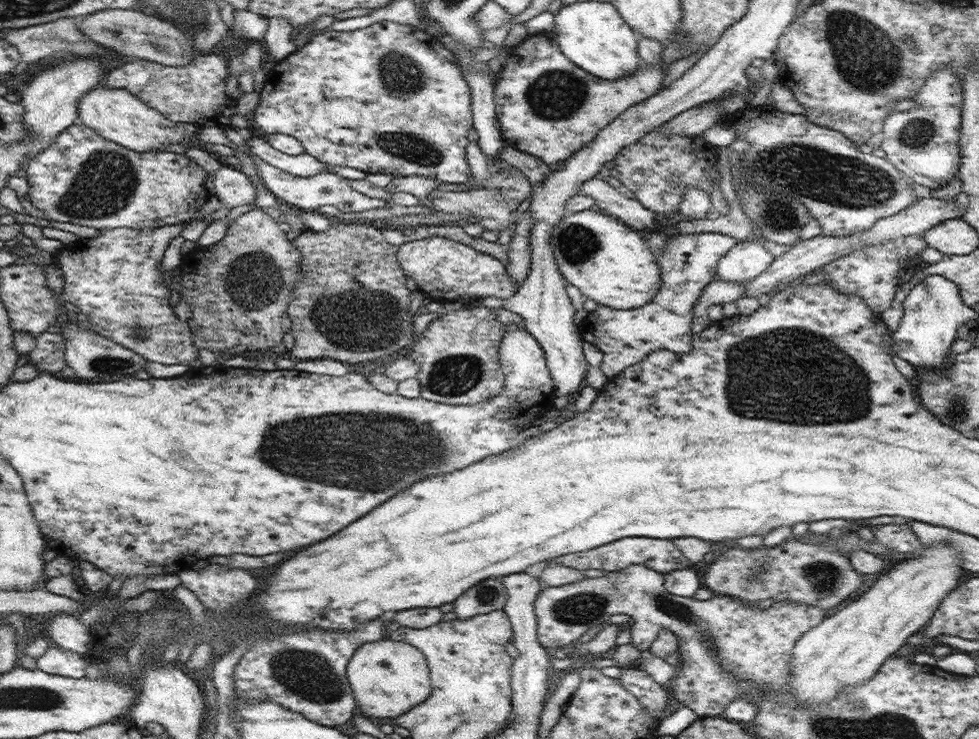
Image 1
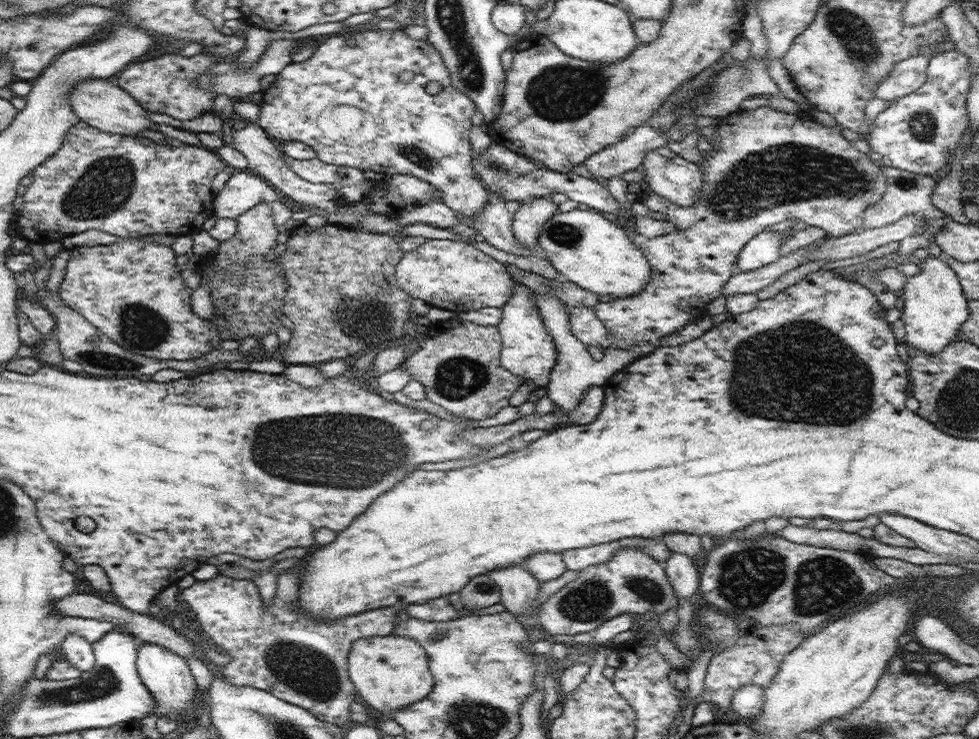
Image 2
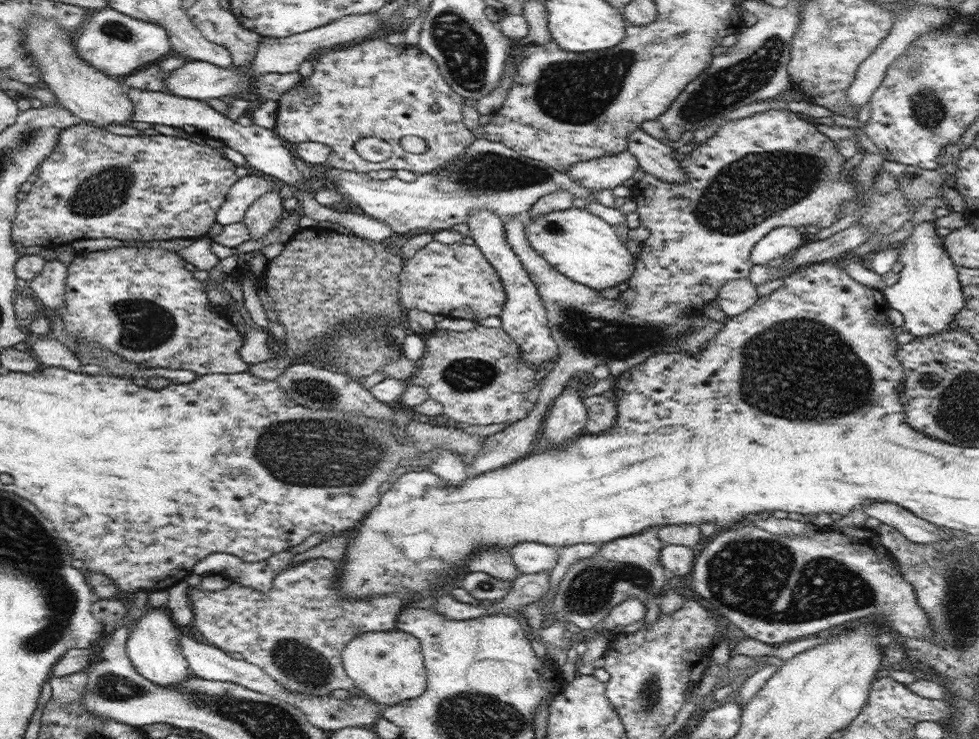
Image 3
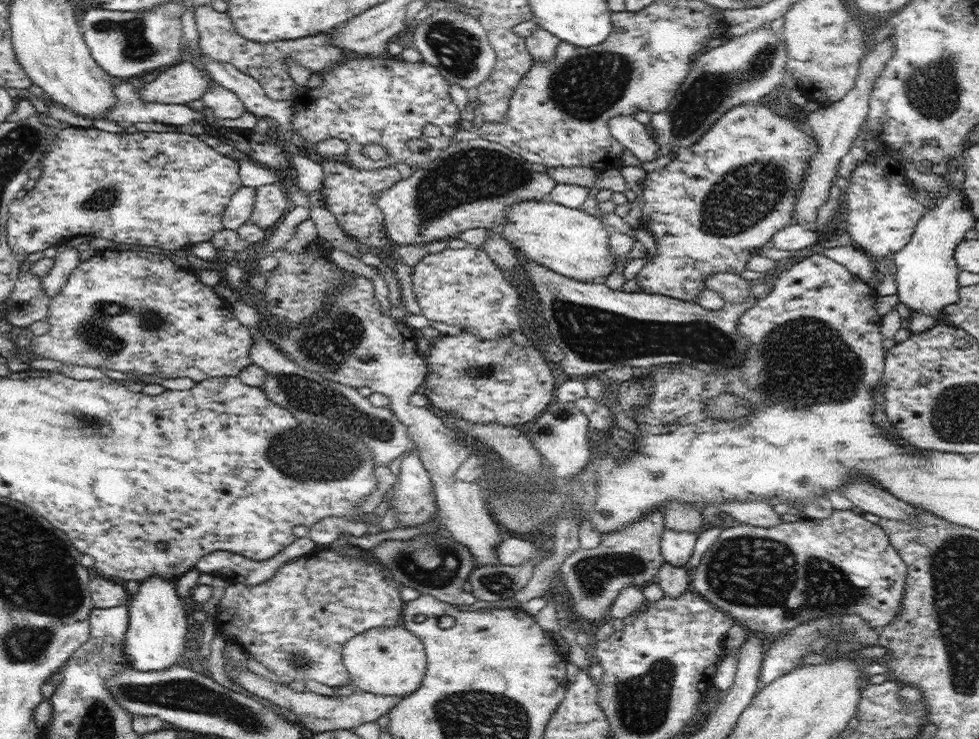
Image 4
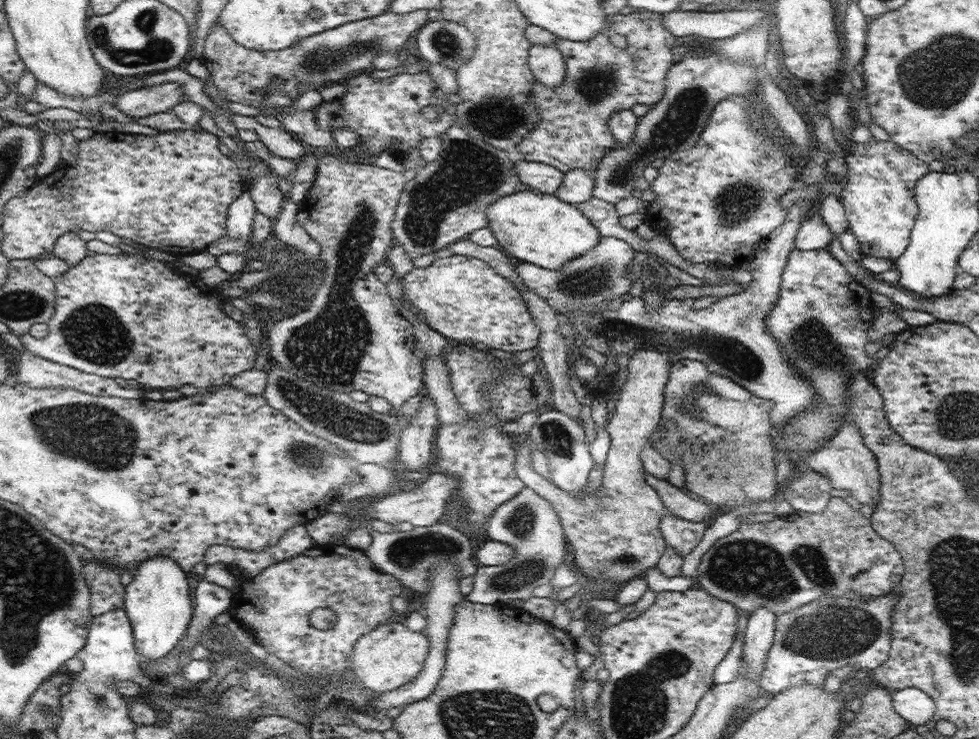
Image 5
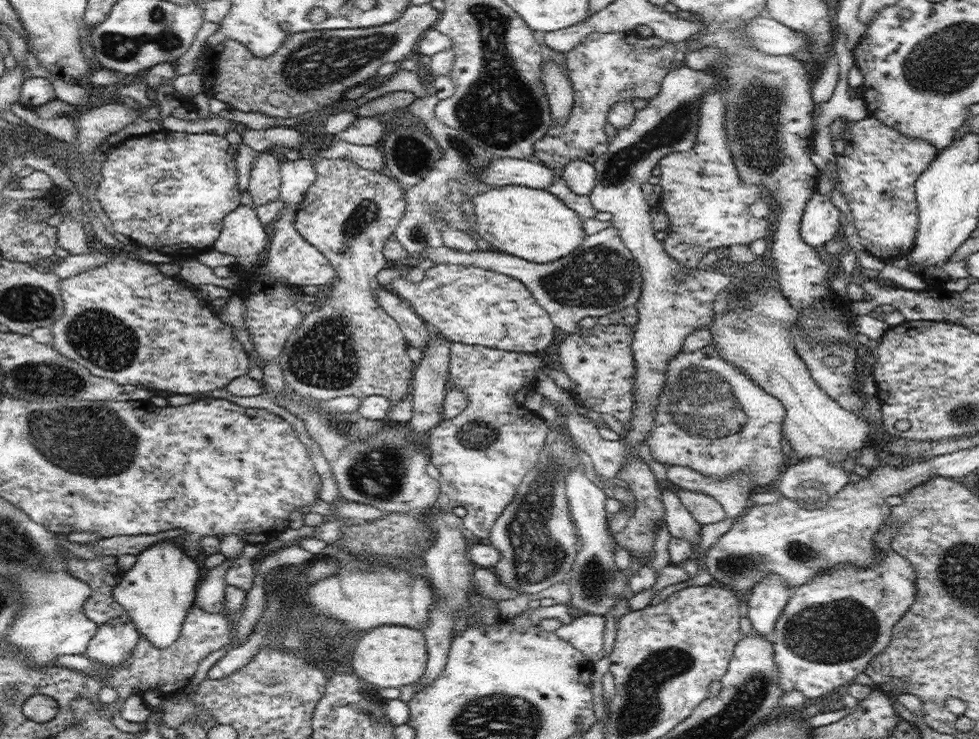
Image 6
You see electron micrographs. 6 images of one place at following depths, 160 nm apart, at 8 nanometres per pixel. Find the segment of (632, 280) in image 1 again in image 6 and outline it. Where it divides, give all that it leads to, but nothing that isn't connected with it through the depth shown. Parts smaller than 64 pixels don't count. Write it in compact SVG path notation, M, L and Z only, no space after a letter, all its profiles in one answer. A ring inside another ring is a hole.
M522 185L488 188L474 196L472 203L476 230L481 238L490 242L493 250L533 263L551 263L569 255L584 242L586 236L577 212L546 189Z

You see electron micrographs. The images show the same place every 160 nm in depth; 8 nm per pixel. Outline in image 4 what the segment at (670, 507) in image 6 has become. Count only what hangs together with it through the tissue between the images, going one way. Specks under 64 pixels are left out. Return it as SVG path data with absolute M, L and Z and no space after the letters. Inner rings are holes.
M665 529L661 538L664 562L669 562L675 567L686 565L692 556L698 537L699 534L692 534L692 532L674 532L674 530Z

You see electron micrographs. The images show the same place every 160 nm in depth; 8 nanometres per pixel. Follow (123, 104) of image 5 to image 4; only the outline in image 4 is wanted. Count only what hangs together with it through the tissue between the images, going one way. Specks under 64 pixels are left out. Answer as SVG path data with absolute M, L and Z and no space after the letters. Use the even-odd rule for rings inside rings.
M189 61L159 72L151 82L139 91L144 102L162 102L164 104L187 104L200 99L210 86L211 80Z

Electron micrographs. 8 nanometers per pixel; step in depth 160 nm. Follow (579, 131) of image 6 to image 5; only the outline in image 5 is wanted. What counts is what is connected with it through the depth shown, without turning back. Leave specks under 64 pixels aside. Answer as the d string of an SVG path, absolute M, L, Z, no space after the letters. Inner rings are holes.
M628 10L611 14L606 17L605 26L611 32L625 36L626 44L622 48L613 46L606 34L598 34L582 42L557 39L556 48L564 58L566 76L563 83L556 88L548 88L537 80L531 88L529 103L538 107L538 126L519 141L517 149L524 154L527 161L544 162L564 173L577 168L595 173L604 155L615 146L615 139L611 137L607 125L609 118L615 112L631 109L637 103L655 105L663 99L666 90L665 76L674 64L672 49L682 46L684 37L674 37L666 30L663 13L648 10Z

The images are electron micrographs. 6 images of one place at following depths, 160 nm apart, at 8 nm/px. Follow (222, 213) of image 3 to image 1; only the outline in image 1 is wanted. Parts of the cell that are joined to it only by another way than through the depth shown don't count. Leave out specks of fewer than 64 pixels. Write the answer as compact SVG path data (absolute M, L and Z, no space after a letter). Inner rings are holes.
M222 163L213 180L215 196L228 210L256 201L257 188L252 179L232 165Z

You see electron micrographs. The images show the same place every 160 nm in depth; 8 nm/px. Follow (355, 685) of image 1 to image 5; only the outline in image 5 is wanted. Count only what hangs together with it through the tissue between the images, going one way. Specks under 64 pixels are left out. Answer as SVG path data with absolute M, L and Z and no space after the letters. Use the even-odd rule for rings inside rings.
M385 622L358 639L348 663L364 686L378 694L400 688L416 679L424 668L428 651L429 638L424 631L413 632L405 622Z

